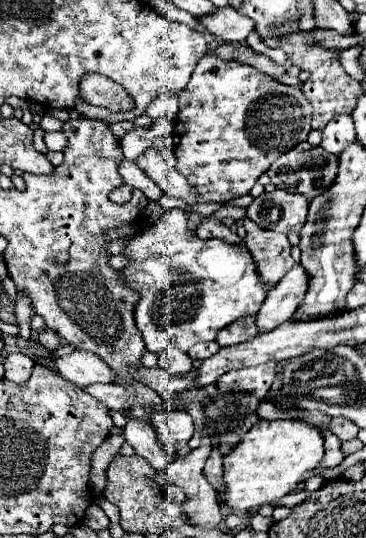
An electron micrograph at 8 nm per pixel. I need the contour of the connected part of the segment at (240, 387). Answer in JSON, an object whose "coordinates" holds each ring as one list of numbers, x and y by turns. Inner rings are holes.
{"coordinates":[[269,361,265,365,257,367,245,367,239,371,229,371,221,375,215,385,221,393,255,393,255,397,265,399,267,391,271,389,271,383,275,379,275,361]]}

